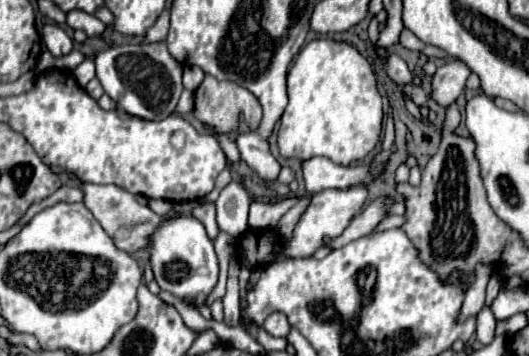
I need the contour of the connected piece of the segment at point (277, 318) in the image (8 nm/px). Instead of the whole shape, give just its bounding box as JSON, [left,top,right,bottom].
[262,312,290,336]

